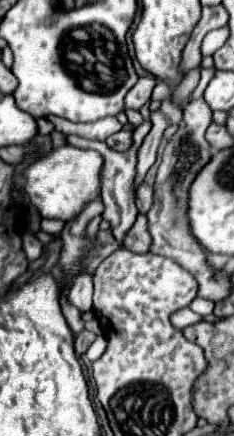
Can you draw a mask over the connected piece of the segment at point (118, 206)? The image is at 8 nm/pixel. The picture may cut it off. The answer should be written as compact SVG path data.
M143 121L143 124L139 125L133 133L132 148L126 150L126 152L116 152L116 150L110 150L106 146L106 142L98 142L98 140L86 140L86 138L78 138L78 136L68 136L68 144L76 146L76 148L90 148L90 150L96 150L102 154L104 158L104 172L102 172L102 202L104 202L104 212L102 212L102 218L110 222L112 226L112 234L116 238L116 242L122 246L124 242L124 236L126 232L132 228L138 212L136 212L136 206L134 206L134 190L132 190L132 180L134 180L134 174L136 174L136 154L138 154L138 148L144 140L144 136L150 132L152 128L151 121Z

